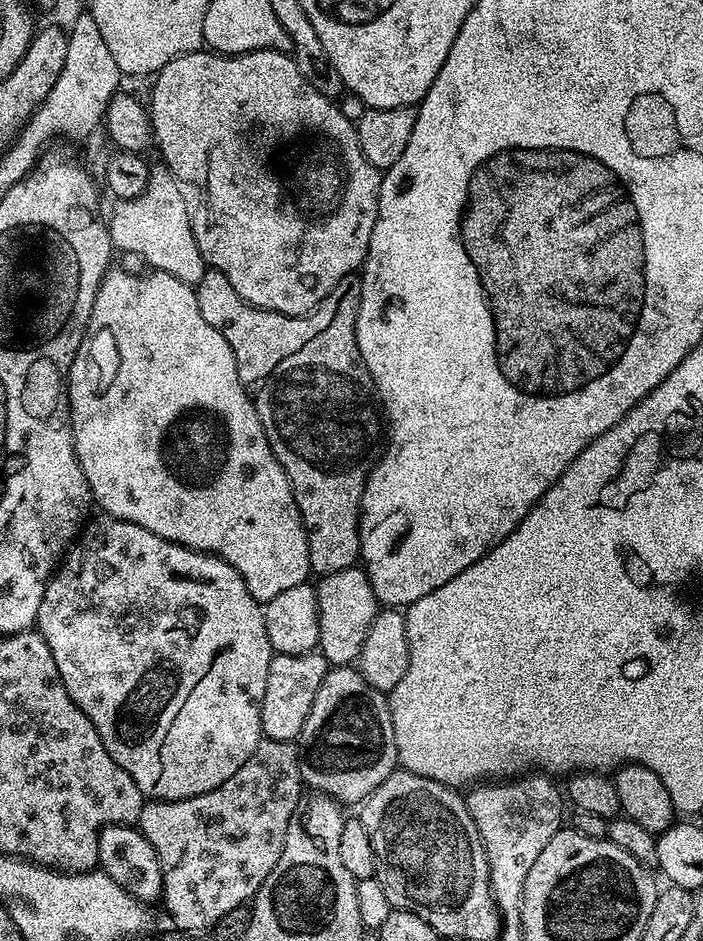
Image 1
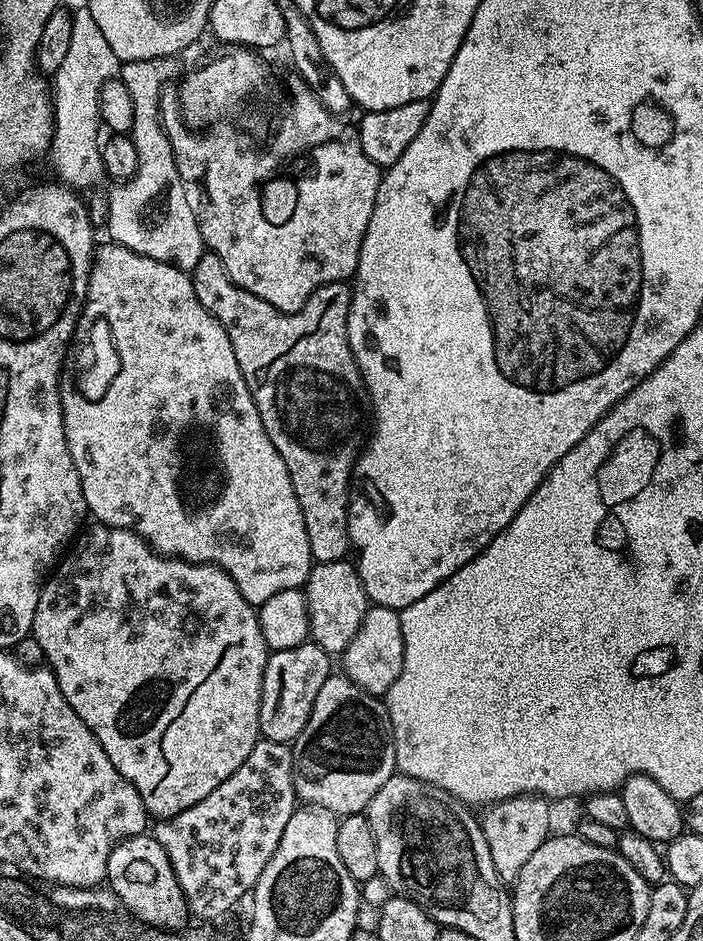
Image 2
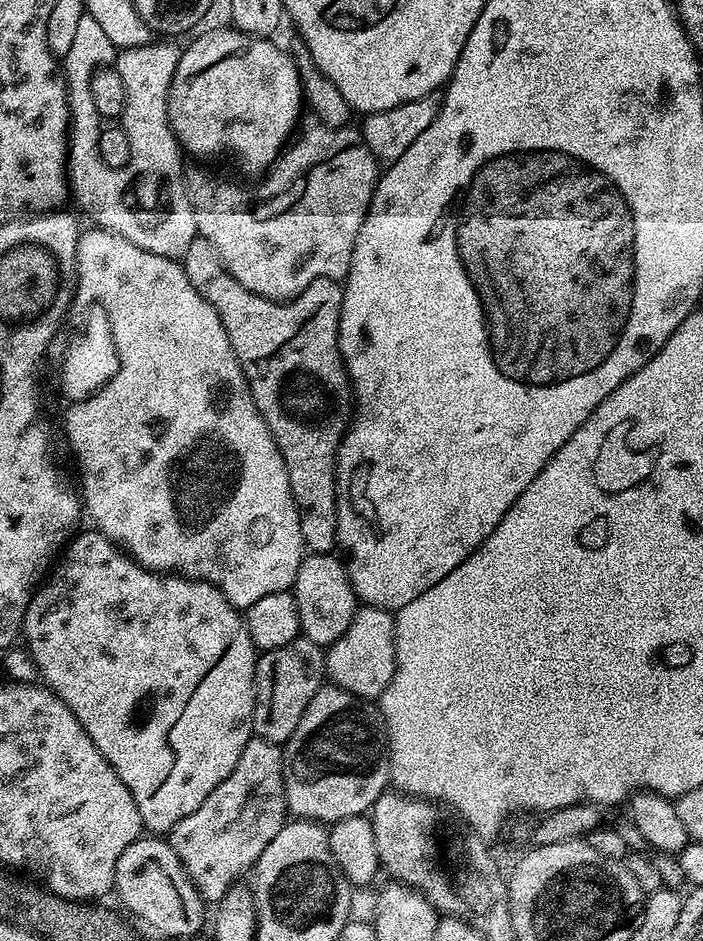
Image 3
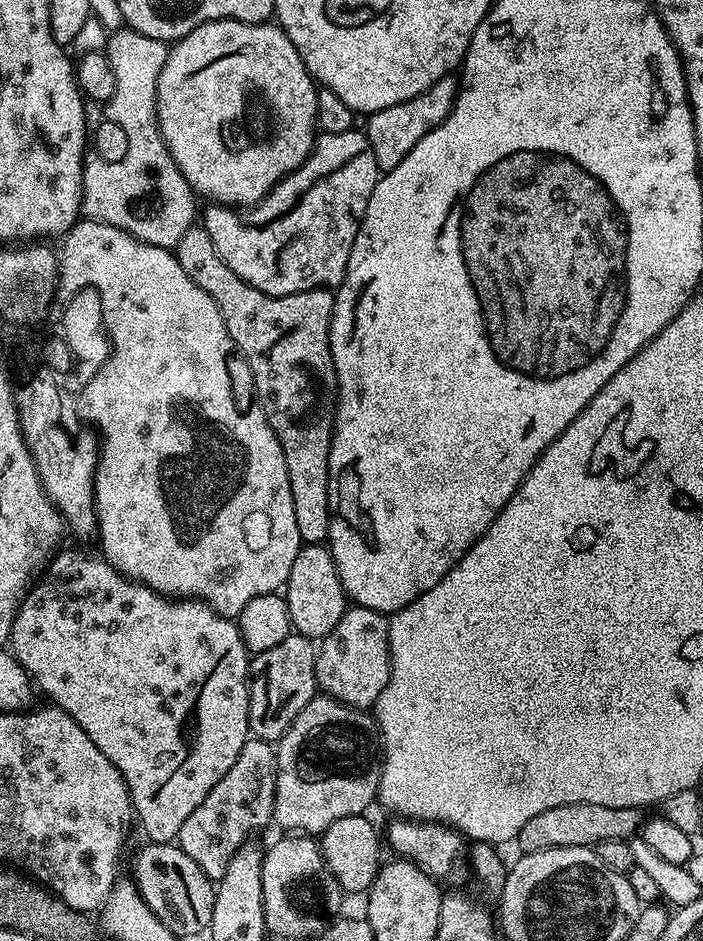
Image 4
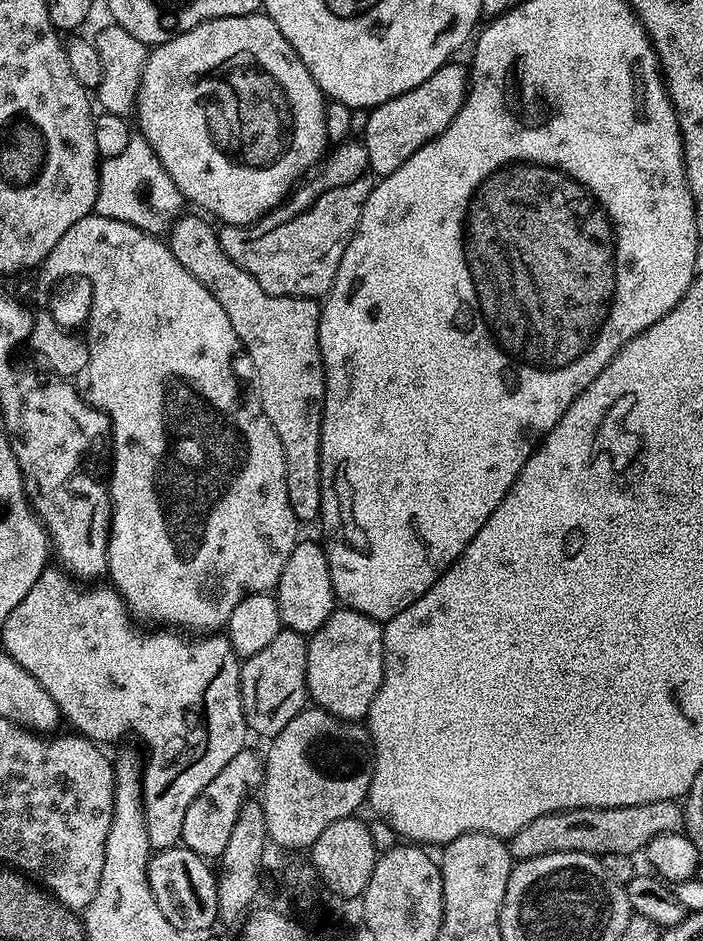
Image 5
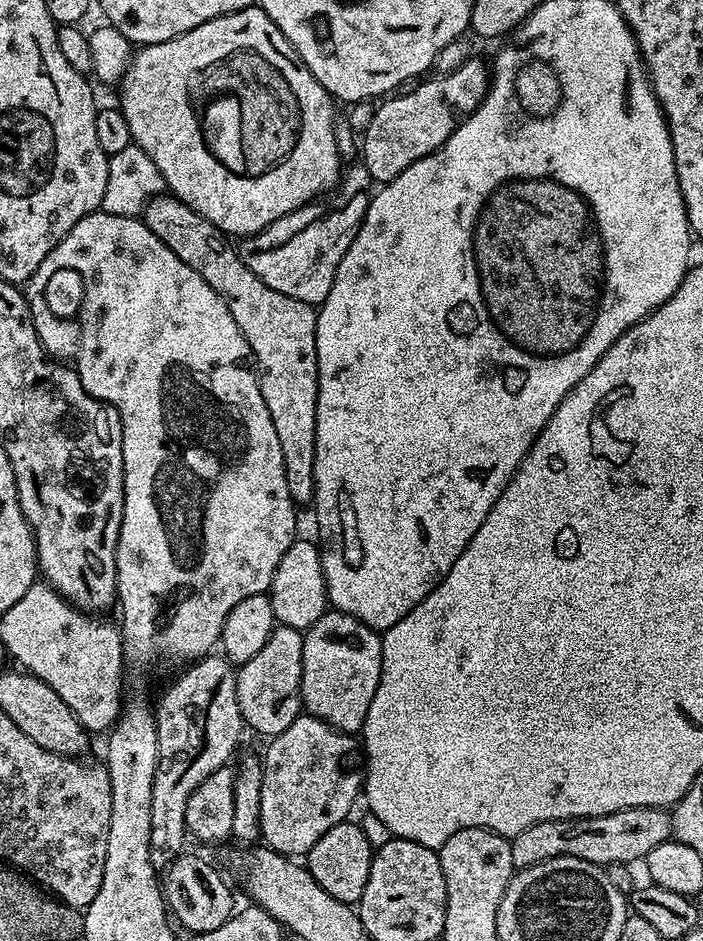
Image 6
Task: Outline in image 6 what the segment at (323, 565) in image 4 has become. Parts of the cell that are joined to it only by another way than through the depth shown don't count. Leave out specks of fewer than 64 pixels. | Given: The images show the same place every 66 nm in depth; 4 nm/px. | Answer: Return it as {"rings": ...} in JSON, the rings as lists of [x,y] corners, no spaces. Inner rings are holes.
{"rings":[[[303,538],[293,540],[290,550],[282,554],[282,562],[278,562],[278,570],[274,572],[272,584],[267,593],[270,606],[274,610],[277,625],[285,624],[291,628],[306,630],[322,618],[322,614],[329,611],[326,578],[322,570],[320,549]]]}

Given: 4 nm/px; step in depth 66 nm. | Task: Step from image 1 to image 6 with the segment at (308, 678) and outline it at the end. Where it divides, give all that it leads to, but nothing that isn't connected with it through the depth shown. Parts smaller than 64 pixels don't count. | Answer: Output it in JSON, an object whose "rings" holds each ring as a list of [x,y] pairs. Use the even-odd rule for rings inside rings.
{"rings":[[[285,624],[273,628],[266,646],[250,658],[250,662],[239,665],[236,674],[236,697],[245,725],[263,738],[282,734],[290,722],[302,714],[300,691],[302,690],[302,646],[304,632]]]}

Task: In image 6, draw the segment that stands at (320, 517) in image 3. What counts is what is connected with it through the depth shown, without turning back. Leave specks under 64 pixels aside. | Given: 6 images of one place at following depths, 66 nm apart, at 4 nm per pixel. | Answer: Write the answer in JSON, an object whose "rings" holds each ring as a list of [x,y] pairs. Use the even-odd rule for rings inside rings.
{"rings":[[[161,194],[152,199],[144,207],[142,219],[146,227],[190,270],[202,274],[206,286],[226,302],[226,310],[234,314],[234,322],[238,322],[238,330],[248,343],[249,353],[256,356],[255,367],[259,372],[262,398],[266,398],[266,410],[270,410],[270,418],[274,422],[274,434],[278,434],[278,446],[282,446],[282,462],[286,470],[286,490],[290,490],[293,504],[303,506],[311,505],[316,499],[316,483],[314,482],[314,446],[316,445],[316,403],[318,402],[318,350],[316,349],[316,314],[317,309],[311,304],[302,302],[298,298],[290,298],[286,294],[278,294],[278,290],[270,290],[254,270],[242,262],[239,251],[234,247],[233,241],[220,232],[206,218],[202,218],[190,206],[176,199],[171,194]]]}

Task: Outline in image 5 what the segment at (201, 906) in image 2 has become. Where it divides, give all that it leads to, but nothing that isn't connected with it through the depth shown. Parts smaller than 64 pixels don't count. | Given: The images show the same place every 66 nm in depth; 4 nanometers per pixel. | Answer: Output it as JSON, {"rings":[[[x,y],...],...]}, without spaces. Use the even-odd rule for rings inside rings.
{"rings":[[[245,750],[234,754],[222,771],[215,776],[190,802],[190,810],[186,810],[186,818],[182,818],[183,847],[194,850],[205,858],[218,858],[226,850],[226,842],[230,842],[230,834],[234,834],[234,824],[238,822],[238,814],[242,810],[245,800],[249,799],[251,788],[259,789],[264,782],[265,761],[256,752]]]}

